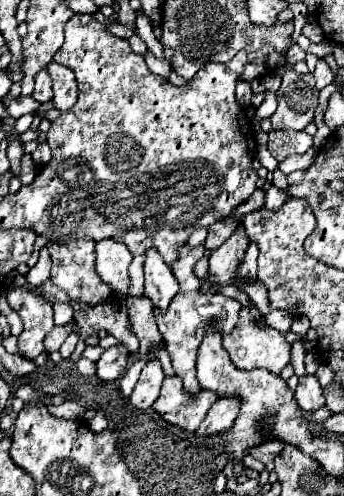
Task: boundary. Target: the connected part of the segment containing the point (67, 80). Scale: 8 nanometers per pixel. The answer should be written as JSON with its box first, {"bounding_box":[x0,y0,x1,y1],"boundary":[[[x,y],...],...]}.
{"bounding_box":[47,62,77,112],"boundary":[[[51,62],[47,66],[47,74],[51,76],[55,108],[61,112],[71,108],[77,98],[77,80],[75,80],[73,70],[69,70],[67,66],[61,66],[57,62]]]}

